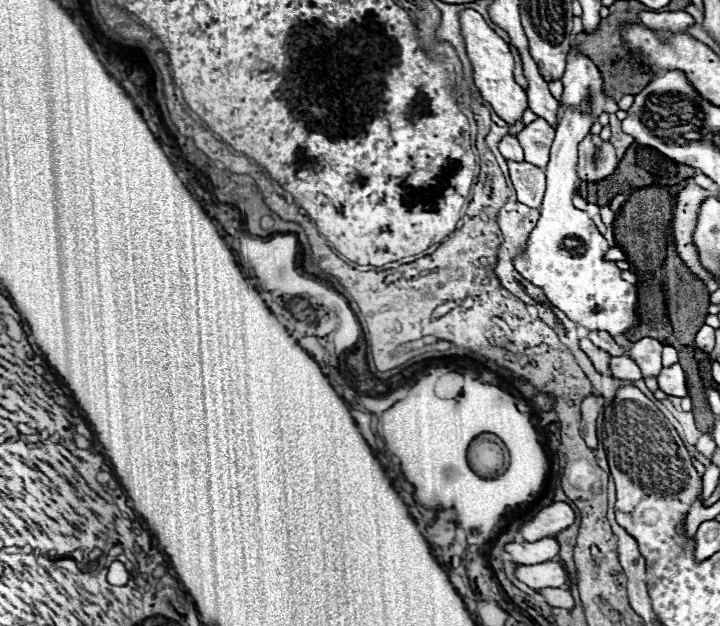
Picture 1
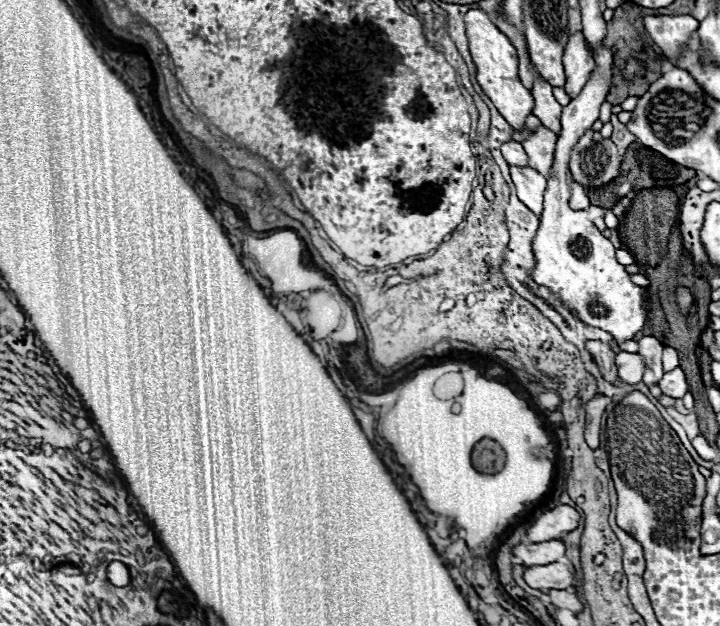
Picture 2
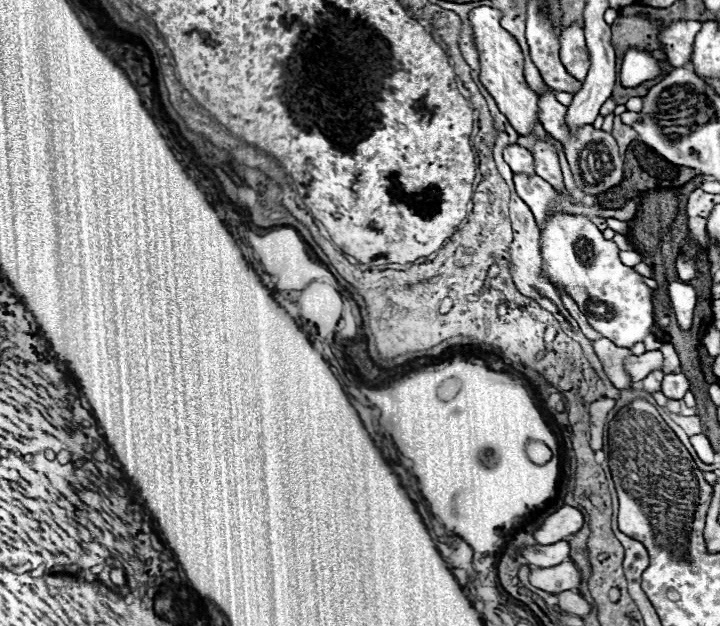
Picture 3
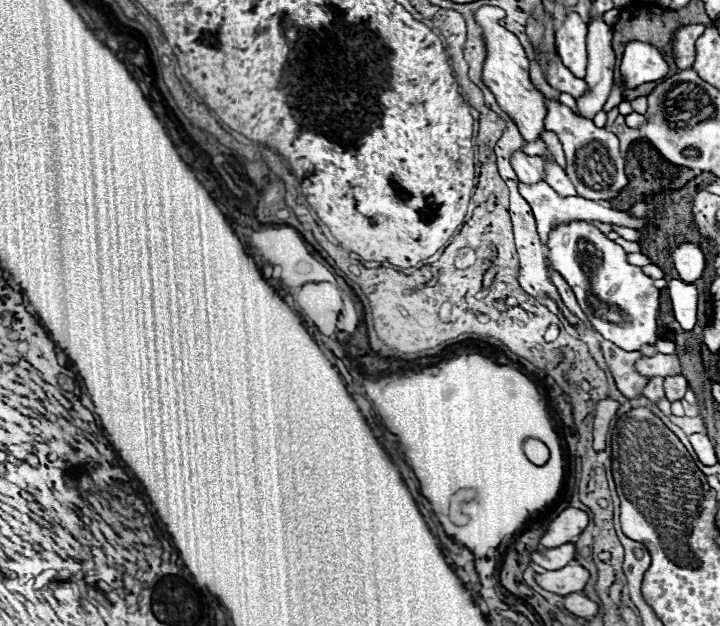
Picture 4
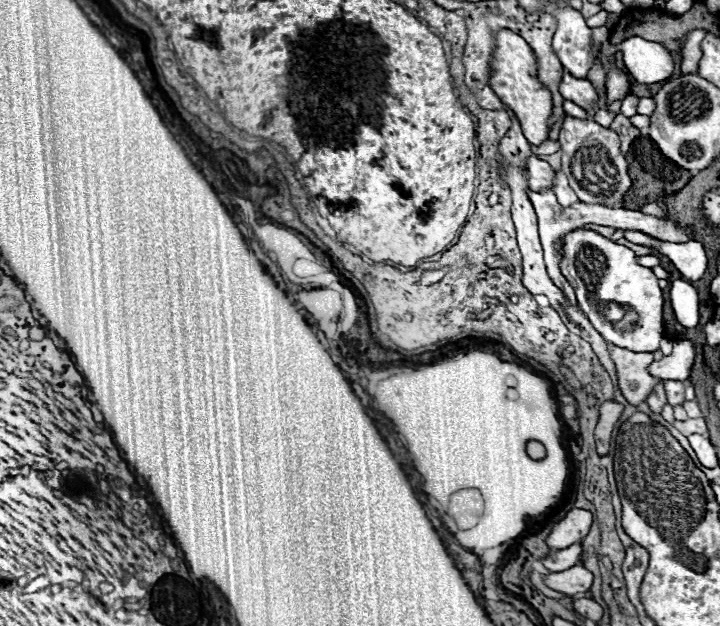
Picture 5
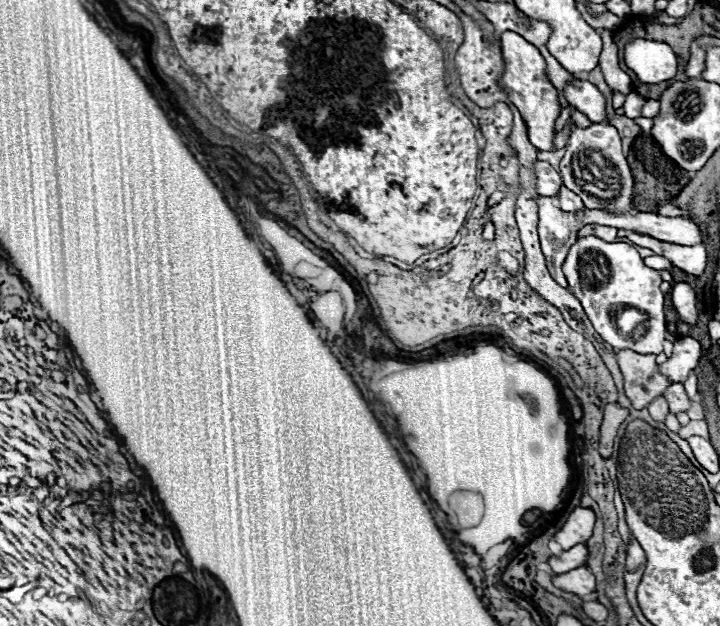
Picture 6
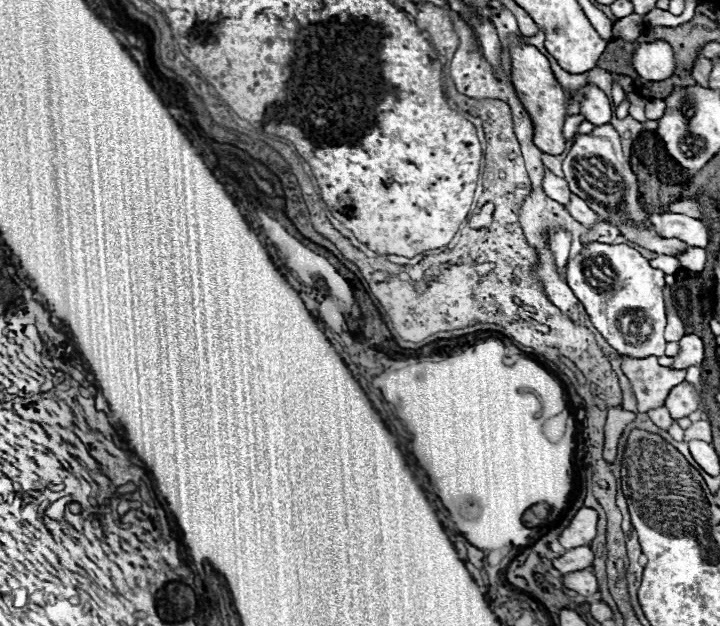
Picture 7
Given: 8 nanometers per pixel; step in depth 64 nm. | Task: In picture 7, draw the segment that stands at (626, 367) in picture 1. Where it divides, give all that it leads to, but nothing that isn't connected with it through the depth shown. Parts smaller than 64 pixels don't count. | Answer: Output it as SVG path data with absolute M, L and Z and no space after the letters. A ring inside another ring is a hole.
M686 334L680 342L678 342L680 350L674 356L674 364L670 366L670 370L686 370L690 366L700 366L702 364L702 356L704 356L704 346L702 340L694 334Z

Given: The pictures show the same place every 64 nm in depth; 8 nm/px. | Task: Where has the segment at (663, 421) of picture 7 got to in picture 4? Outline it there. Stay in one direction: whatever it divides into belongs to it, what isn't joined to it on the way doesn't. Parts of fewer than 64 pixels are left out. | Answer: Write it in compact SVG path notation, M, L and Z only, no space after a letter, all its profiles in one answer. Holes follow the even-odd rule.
M652 376L644 388L644 396L650 398L652 402L658 402L664 396L664 388L662 388L662 378L660 376Z

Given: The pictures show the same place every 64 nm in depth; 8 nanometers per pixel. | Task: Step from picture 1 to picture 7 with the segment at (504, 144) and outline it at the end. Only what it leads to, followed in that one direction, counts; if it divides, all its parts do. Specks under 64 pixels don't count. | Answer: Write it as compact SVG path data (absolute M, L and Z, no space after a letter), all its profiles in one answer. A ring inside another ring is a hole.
M548 168L544 170L544 180L542 180L542 190L546 192L546 196L550 196L552 200L560 202L560 204L566 204L568 202L568 196L570 196L570 188L566 184L564 178L556 176L554 172L550 172Z

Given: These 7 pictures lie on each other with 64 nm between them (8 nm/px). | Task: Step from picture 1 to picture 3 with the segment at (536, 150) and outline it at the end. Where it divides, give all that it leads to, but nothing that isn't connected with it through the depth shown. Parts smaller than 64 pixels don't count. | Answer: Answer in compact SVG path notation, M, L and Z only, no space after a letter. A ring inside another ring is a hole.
M536 140L536 144L530 148L532 156L534 156L534 170L538 176L542 176L544 180L548 180L552 186L556 188L564 188L562 182L562 172L560 172L560 164L558 164L558 156L556 156L556 148L550 140Z

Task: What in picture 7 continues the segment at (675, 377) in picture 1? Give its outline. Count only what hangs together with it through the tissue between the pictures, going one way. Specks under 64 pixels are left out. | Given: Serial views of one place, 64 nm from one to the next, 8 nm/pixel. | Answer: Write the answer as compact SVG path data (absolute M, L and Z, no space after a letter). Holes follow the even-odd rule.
M682 382L682 384L674 386L674 388L668 392L664 404L666 404L666 408L670 410L670 416L672 416L674 420L684 418L684 416L692 414L692 412L698 408L698 392L696 392L690 384Z

